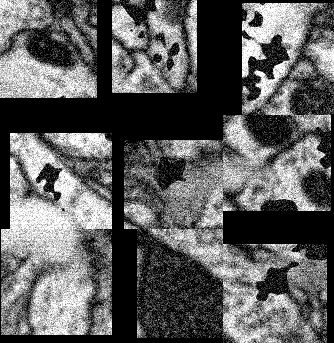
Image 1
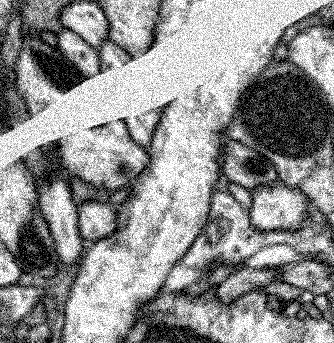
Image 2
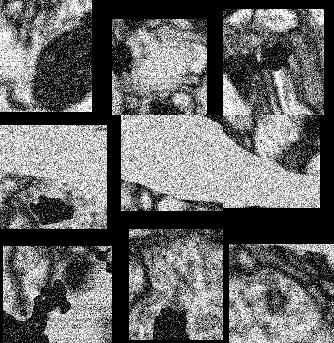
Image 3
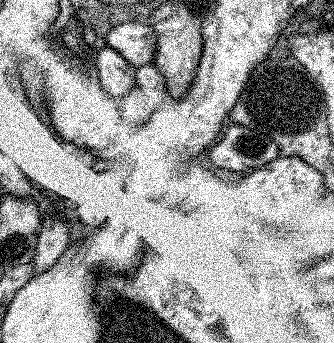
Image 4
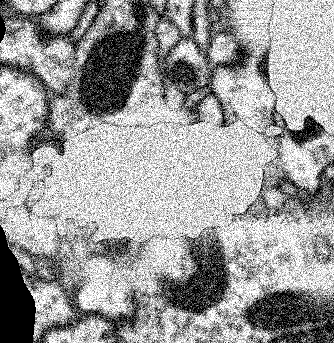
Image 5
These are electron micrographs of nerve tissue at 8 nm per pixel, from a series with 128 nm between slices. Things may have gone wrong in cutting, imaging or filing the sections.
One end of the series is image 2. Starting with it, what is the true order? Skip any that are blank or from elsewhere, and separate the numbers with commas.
2, 4, 1, 5, 3

